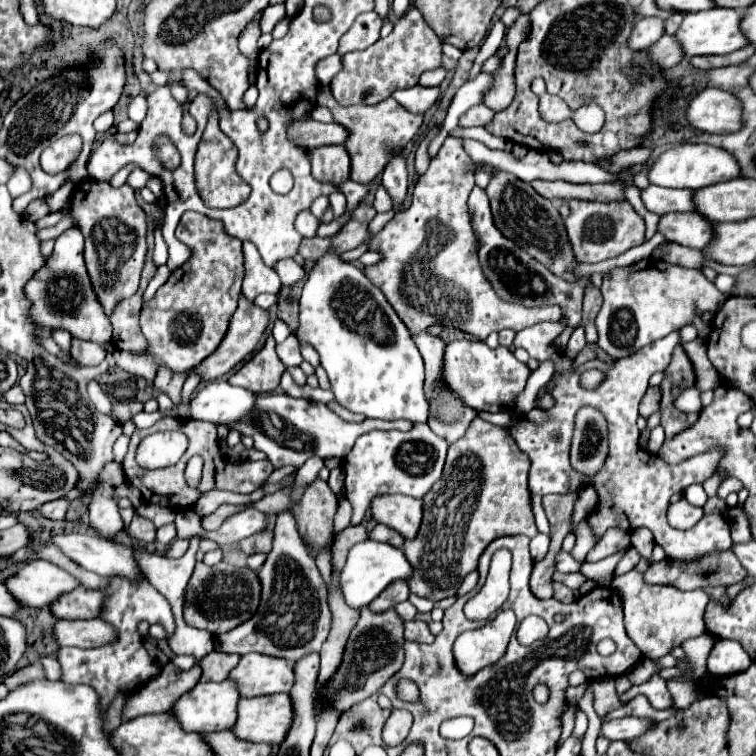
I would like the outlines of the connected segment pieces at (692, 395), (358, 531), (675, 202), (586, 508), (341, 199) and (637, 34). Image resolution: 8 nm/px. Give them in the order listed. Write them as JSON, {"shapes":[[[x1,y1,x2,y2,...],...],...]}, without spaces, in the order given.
{"shapes":[[[689,387,689,389,681,391,681,395,673,401,673,405,675,405,675,409,679,409,683,413,699,413,703,409,697,387]],[[355,525,355,527,347,527,341,531,341,535,337,535,335,543,333,543,333,553,331,553,331,565,333,569,341,569,341,565,345,565,345,553,349,547,353,547,359,541,365,541,369,535,365,531,363,525]],[[645,187,641,189,641,201,647,211,665,215,673,211,693,211,693,201,689,201,691,191,689,189,661,189,661,187]],[[593,487,583,489,583,491,579,493,579,497,577,497,577,501,575,501,575,513,573,513,573,517,571,517,571,531,579,525,579,521,583,521,583,517,589,515,589,511,595,507,595,503,597,503,597,493,595,493]],[[333,192,329,196,329,203,333,211,334,219,343,215,346,209,346,199,342,193]],[[643,17,641,21,635,23,627,47,637,51,637,49,645,49,649,45,653,45,653,41,657,41,663,35,665,29,665,21,659,17]]]}

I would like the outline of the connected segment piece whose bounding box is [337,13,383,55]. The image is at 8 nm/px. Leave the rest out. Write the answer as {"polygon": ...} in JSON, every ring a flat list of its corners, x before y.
{"polygon":[[361,13,355,23,351,25,351,29,341,37,339,41,339,55,345,55,349,51,361,51,371,47,377,39,379,39,379,31,381,31,383,21,379,17,367,17,367,13]]}

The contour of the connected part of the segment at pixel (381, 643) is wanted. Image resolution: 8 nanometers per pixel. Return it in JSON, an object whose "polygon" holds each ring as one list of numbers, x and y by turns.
{"polygon":[[361,607,359,621,351,629,349,639,345,643,341,665,337,667,333,677,321,687,321,691,315,693,315,699,313,699,315,715,317,715,317,709,323,705,323,699,325,699,325,705,329,701,329,705,337,713,345,713,355,703,377,693,381,689,381,685,391,675,395,675,397,669,401,667,401,661,405,657,403,655,403,641,405,641,403,621,399,619,399,615,393,609,387,609,383,613,373,613,369,607]]}

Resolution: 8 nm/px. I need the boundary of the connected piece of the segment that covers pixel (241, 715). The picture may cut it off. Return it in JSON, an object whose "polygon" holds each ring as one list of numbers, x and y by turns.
{"polygon":[[287,693,269,697,241,699,237,705,237,721,231,727,237,739,251,743,279,745,293,721,293,707]]}

